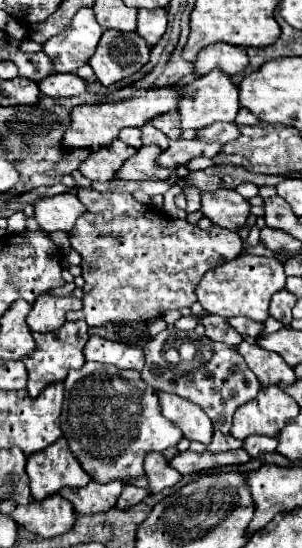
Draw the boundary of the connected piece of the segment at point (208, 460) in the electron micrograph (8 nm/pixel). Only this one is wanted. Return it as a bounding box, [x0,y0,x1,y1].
[169,448,249,474]

